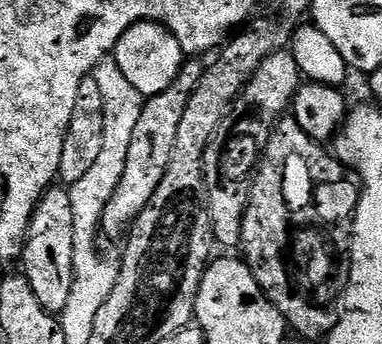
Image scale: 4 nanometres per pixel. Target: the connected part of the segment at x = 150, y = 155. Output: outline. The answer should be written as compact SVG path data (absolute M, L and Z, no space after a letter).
M200 60L185 61L184 66L174 76L168 88L147 99L139 107L134 136L130 136L130 152L126 156L126 168L122 168L122 180L118 180L118 188L114 188L114 196L104 205L100 217L100 230L116 238L125 233L135 222L142 208L150 204L150 196L162 184L162 176L170 162L170 152L174 150L174 136L178 136L178 124L182 120L182 112L186 112L186 104L190 96L194 96L194 88L198 88L198 80L202 80L205 63Z

